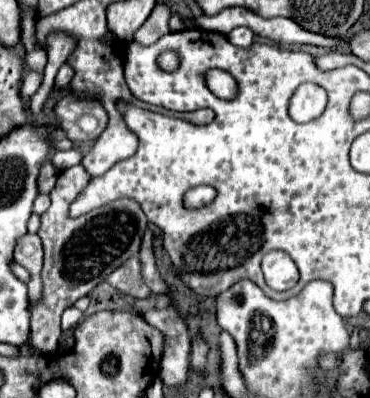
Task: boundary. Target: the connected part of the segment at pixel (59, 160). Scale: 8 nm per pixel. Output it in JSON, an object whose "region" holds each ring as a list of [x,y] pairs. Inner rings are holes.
{"region":[[[72,148],[72,150],[66,150],[66,152],[56,152],[52,156],[52,164],[56,170],[64,170],[64,168],[70,168],[74,164],[80,164],[82,160],[82,152]]]}

